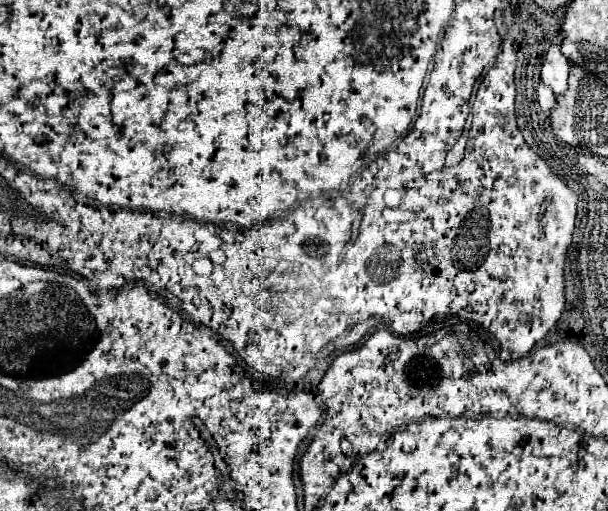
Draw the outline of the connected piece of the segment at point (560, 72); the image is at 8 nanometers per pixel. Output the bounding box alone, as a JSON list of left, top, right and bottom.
[541,46,569,96]

